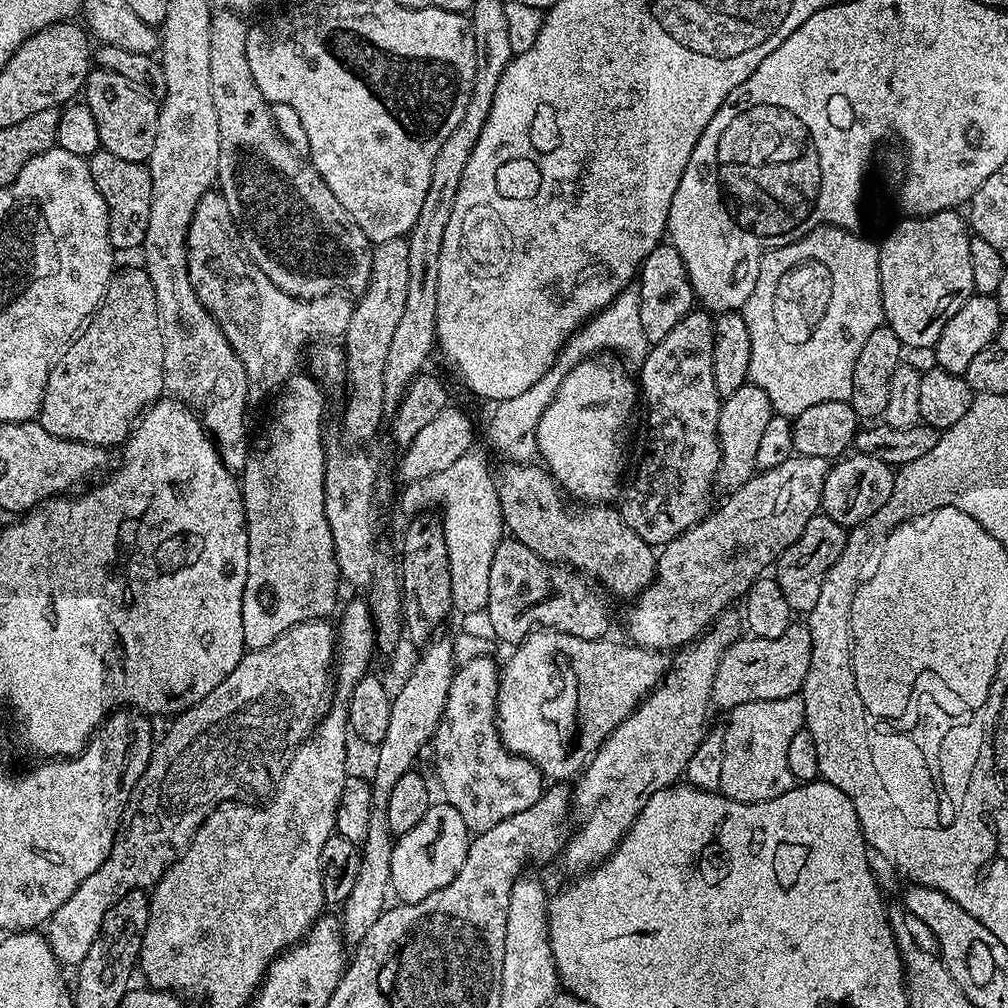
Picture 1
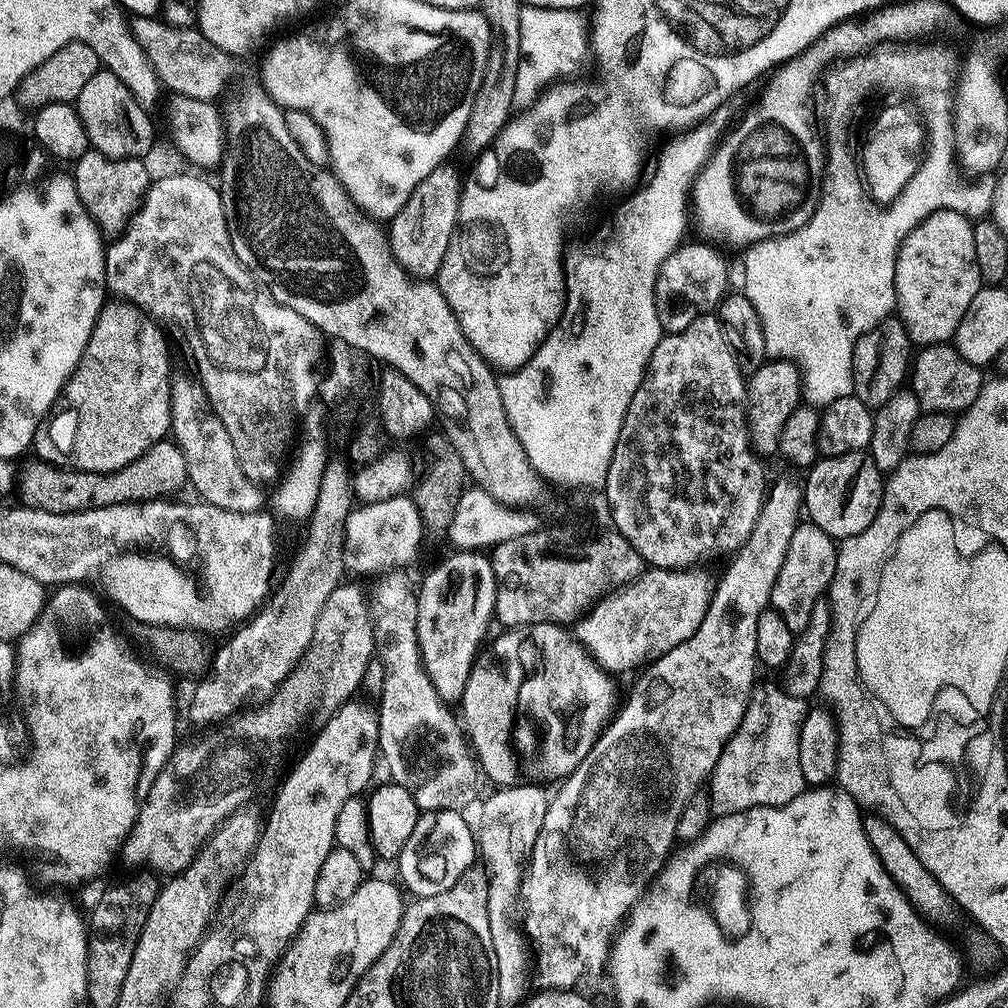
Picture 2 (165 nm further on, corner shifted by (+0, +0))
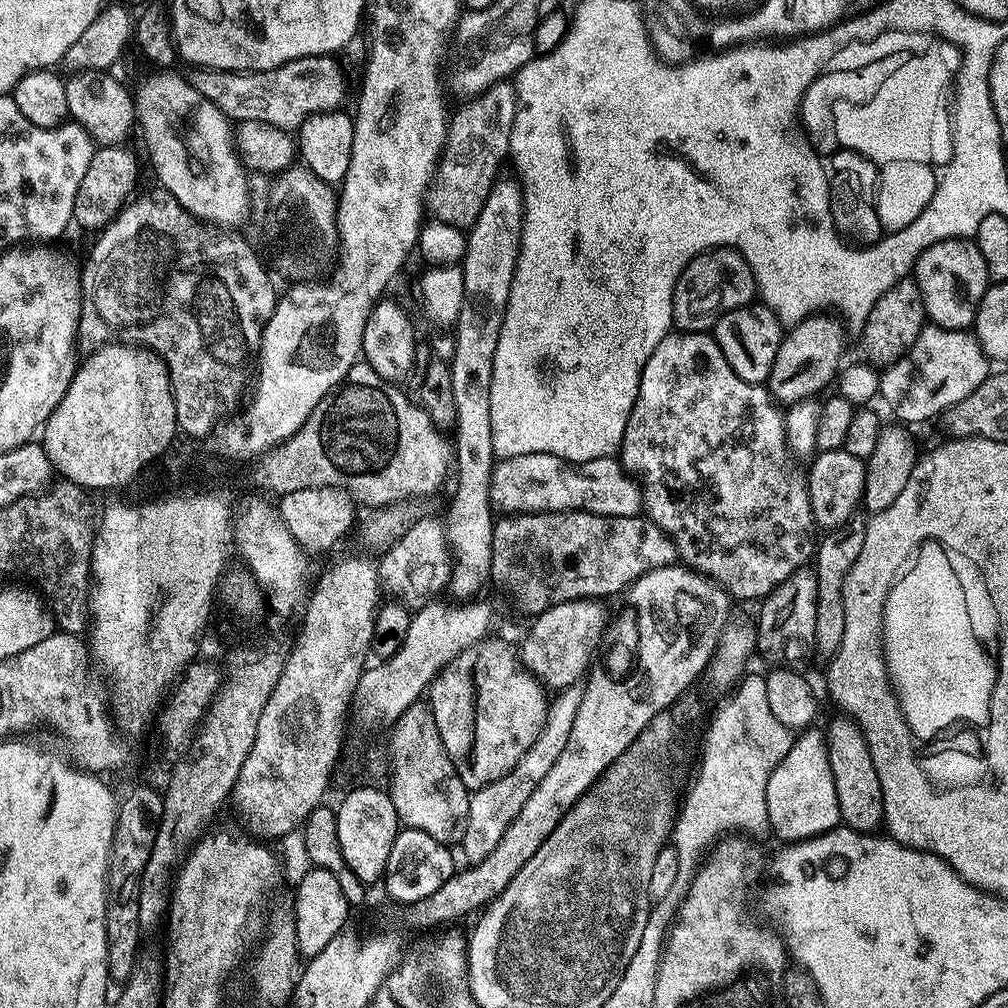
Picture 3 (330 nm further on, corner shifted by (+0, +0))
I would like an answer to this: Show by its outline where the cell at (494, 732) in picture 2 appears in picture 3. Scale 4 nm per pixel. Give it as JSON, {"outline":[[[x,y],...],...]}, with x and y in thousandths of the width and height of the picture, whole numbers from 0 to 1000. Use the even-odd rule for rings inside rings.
{"outline":[[[464,644],[458,649],[454,649],[454,653],[450,653],[436,669],[427,680],[427,701],[432,708],[435,722],[438,728],[438,734],[444,745],[444,751],[450,756],[452,766],[458,772],[460,779],[465,784],[471,784],[483,780],[480,774],[476,774],[476,762],[468,762],[468,694],[472,694],[472,671],[476,671],[476,667],[472,667],[472,663],[476,663],[476,651],[472,651],[472,647],[465,647]]]}

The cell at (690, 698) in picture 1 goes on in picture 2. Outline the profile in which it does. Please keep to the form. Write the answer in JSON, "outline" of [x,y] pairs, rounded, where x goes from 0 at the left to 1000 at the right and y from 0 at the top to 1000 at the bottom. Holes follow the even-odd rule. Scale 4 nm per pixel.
{"outline":[[[793,475],[770,476],[767,480],[765,477],[758,494],[758,501],[752,510],[752,518],[748,520],[748,526],[744,528],[744,534],[721,557],[721,560],[723,560],[722,564],[718,567],[718,572],[712,577],[709,576],[706,596],[696,613],[696,621],[692,621],[692,625],[688,625],[688,629],[685,629],[685,633],[681,633],[681,637],[669,641],[669,645],[658,647],[656,651],[650,652],[638,664],[638,667],[640,667],[628,683],[627,688],[624,688],[619,703],[615,707],[612,705],[606,711],[602,721],[592,729],[588,742],[581,748],[581,752],[578,752],[575,759],[564,770],[559,771],[557,778],[560,779],[552,787],[547,787],[541,815],[538,817],[537,825],[533,828],[533,834],[530,835],[528,846],[523,852],[523,858],[519,862],[514,882],[514,892],[516,891],[516,897],[520,900],[520,921],[518,920],[518,925],[525,934],[528,932],[528,940],[532,943],[533,977],[531,979],[533,981],[571,982],[576,979],[574,976],[578,972],[593,967],[598,960],[600,963],[604,959],[609,934],[612,932],[617,918],[623,913],[625,906],[631,901],[634,894],[638,892],[647,874],[651,872],[651,868],[658,863],[660,853],[668,844],[669,839],[667,837],[672,836],[671,824],[677,806],[687,790],[691,789],[705,771],[720,736],[730,727],[730,722],[736,716],[736,712],[740,708],[740,700],[746,691],[746,685],[752,678],[752,672],[750,672],[752,656],[749,647],[752,613],[763,602],[768,577],[772,573],[772,565],[776,565],[776,554],[780,554],[780,542],[784,542],[784,534],[788,534],[788,526],[796,519],[797,502],[798,490]]]}

